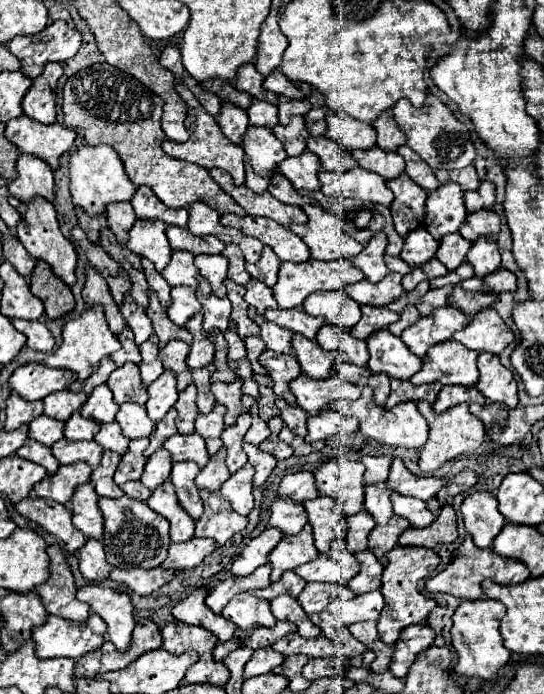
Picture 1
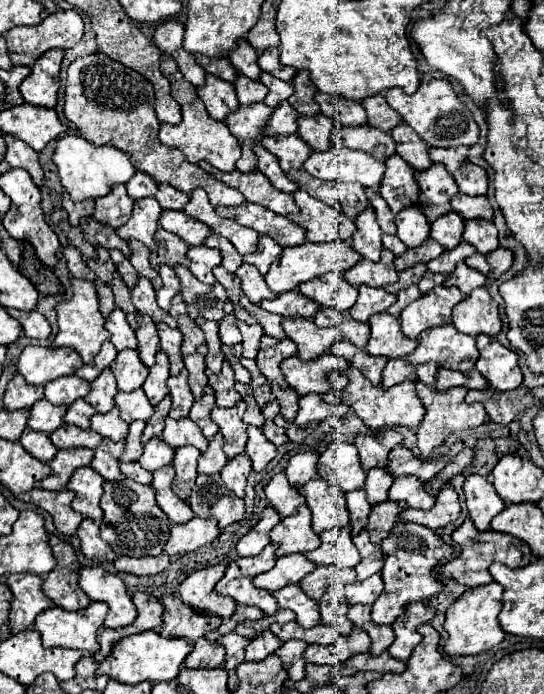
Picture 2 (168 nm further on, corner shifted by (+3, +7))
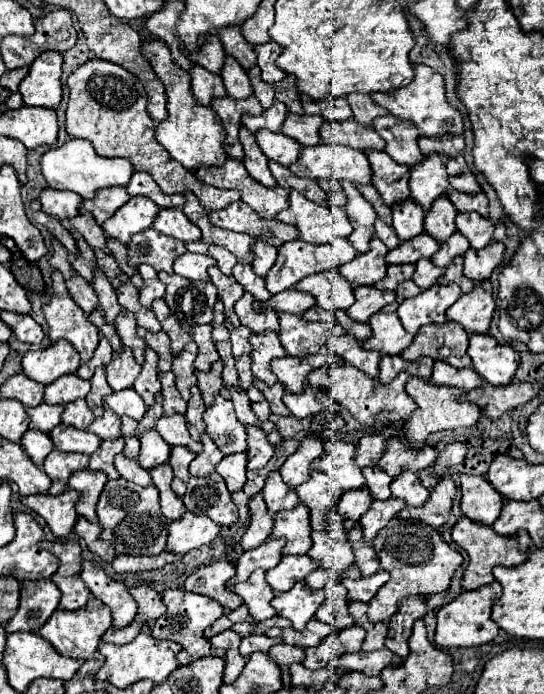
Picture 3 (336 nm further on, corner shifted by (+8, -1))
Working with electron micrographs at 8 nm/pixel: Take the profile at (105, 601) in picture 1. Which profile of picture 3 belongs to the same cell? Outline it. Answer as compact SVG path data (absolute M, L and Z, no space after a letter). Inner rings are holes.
M83 562L79 576L87 584L89 592L109 606L115 628L123 628L133 622L137 604L123 582L109 578L97 562Z

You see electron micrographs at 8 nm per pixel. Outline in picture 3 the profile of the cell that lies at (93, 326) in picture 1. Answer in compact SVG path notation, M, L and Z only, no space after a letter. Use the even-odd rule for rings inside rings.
M53 270L53 298L49 304L43 306L45 320L49 324L51 342L69 340L75 350L81 354L81 362L91 360L97 344L99 344L99 330L89 322L87 314L75 304L71 294L67 292L65 278L61 272Z

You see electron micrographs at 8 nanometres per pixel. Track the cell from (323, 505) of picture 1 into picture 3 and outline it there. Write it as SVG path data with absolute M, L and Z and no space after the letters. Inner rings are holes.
M313 472L307 482L295 488L299 500L309 508L311 528L323 532L327 528L327 514L337 506L341 492L335 488L333 480L325 472Z

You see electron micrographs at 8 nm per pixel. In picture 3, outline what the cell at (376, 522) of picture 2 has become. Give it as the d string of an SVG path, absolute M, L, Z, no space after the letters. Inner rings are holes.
M389 498L389 500L375 500L375 502L371 504L369 512L363 514L361 520L359 520L365 542L371 544L371 542L375 540L377 532L379 532L381 528L385 528L387 522L389 522L391 518L395 518L395 514L397 514L399 510L403 510L403 508L405 508L405 502L403 502L403 500L393 500L393 498Z

